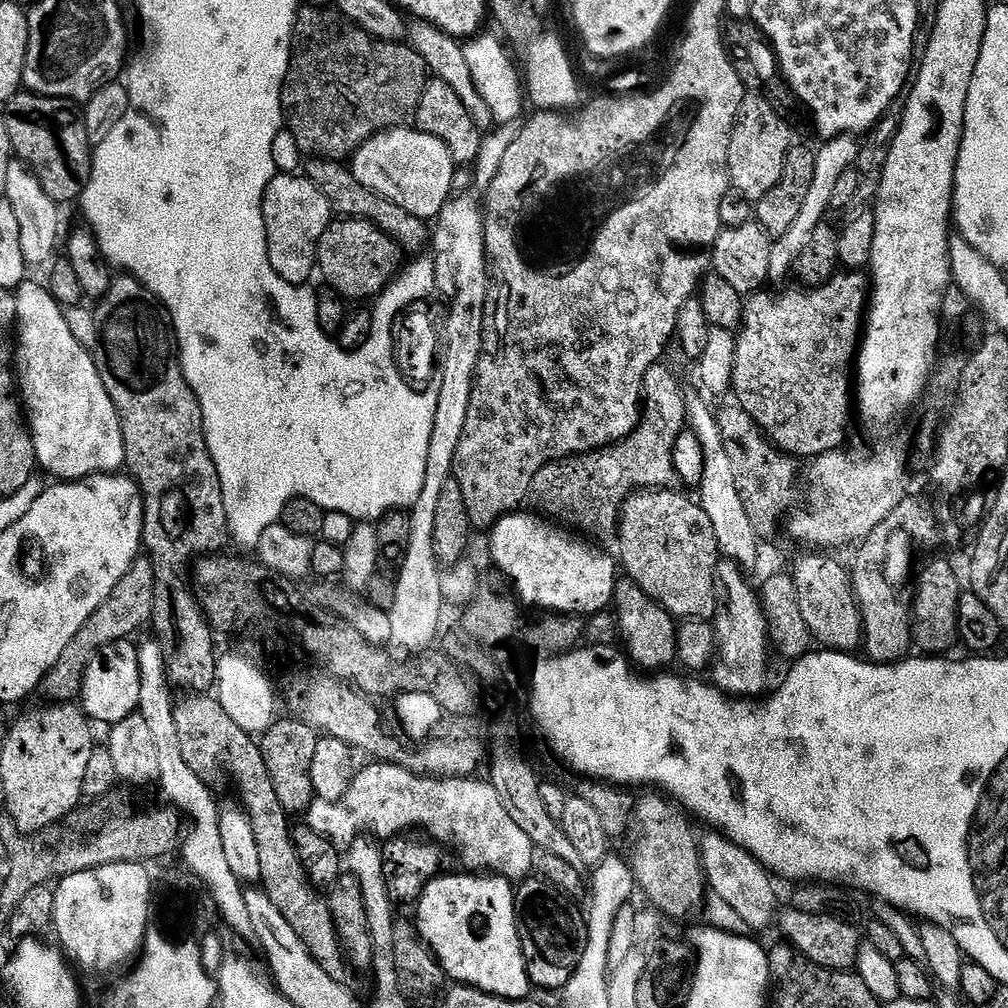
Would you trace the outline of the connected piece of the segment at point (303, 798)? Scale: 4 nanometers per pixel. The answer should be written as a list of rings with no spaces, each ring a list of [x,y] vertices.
[[[295,718],[277,719],[269,724],[263,735],[259,737],[260,753],[271,778],[271,793],[289,816],[307,813],[313,805],[312,800],[315,801],[310,766],[313,765],[319,740],[317,729]]]

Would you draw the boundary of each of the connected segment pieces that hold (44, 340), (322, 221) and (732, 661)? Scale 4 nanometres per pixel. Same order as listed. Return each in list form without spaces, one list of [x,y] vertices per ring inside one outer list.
[[[32,278],[25,279],[24,283],[21,284],[19,288],[15,289],[14,295],[16,297],[16,323],[18,325],[18,343],[15,345],[14,348],[14,368],[15,371],[18,373],[18,392],[19,395],[22,397],[23,407],[26,409],[26,420],[27,423],[30,425],[32,440],[34,442],[34,446],[36,447],[37,465],[39,465],[41,469],[45,468],[45,470],[48,471],[50,475],[56,476],[52,478],[59,478],[61,481],[64,482],[79,482],[89,476],[119,473],[126,464],[126,457],[124,455],[124,435],[122,434],[122,430],[120,429],[120,419],[118,418],[118,414],[116,413],[114,402],[110,398],[110,394],[106,394],[106,386],[104,385],[104,383],[102,382],[102,378],[100,377],[101,369],[98,367],[98,364],[95,364],[95,362],[92,361],[92,359],[94,359],[93,353],[88,352],[86,349],[78,344],[77,339],[74,338],[74,334],[70,332],[70,328],[66,324],[66,318],[63,317],[63,307],[61,306],[61,304],[59,304],[59,302],[56,301],[55,298],[53,298],[51,292],[48,291],[47,287],[45,287],[43,283],[35,284],[35,282],[32,281]]]
[[[278,174],[266,190],[264,203],[271,208],[270,214],[264,217],[270,266],[274,266],[286,282],[307,285],[312,272],[314,276],[318,268],[322,234],[326,234],[328,227],[334,223],[332,203],[304,174]]]
[[[721,562],[716,568],[716,594],[718,597],[718,611],[714,617],[714,631],[716,634],[716,655],[711,665],[711,679],[721,692],[732,698],[752,698],[768,684],[768,648],[770,652],[770,635],[768,633],[768,619],[764,616],[764,605],[757,589],[748,585],[739,564],[735,562]]]

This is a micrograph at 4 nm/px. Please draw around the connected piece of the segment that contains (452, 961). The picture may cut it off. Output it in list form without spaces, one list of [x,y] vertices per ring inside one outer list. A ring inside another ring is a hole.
[[[441,874],[431,880],[415,905],[414,919],[424,941],[436,953],[445,973],[453,981],[470,988],[480,988],[502,999],[522,1000],[529,995],[530,981],[524,951],[520,945],[520,926],[516,922],[516,894],[513,881],[500,874]]]

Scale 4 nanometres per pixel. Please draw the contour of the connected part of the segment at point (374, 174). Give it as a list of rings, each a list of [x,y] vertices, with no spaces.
[[[412,126],[389,128],[387,132],[371,136],[351,157],[350,167],[354,178],[358,178],[362,186],[382,194],[390,202],[402,206],[402,210],[425,222],[439,217],[454,192],[454,165],[450,150],[446,150],[438,138]]]

